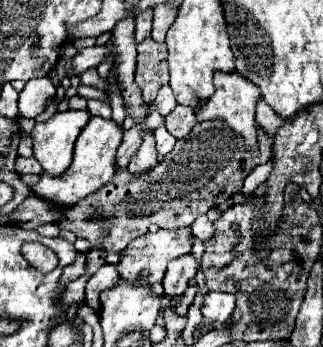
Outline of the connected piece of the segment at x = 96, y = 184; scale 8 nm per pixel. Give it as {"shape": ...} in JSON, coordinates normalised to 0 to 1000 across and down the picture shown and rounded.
{"shape":[[[288,334],[232,409],[226,467],[207,484],[207,496],[183,507],[158,507],[133,496],[121,507],[121,524],[90,536],[96,559],[121,565],[127,576],[146,576],[152,588],[170,588],[176,599],[214,599],[238,588],[257,565],[300,553],[319,530],[331,530],[356,507],[356,438],[375,415],[375,398],[381,398],[381,375],[350,346],[319,346],[307,334]]]}

